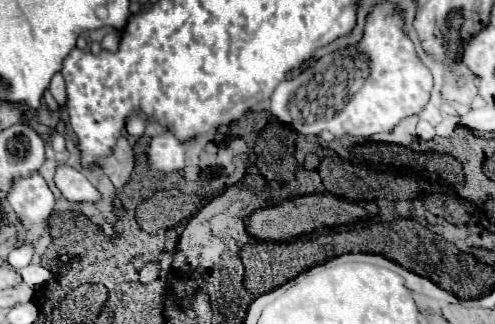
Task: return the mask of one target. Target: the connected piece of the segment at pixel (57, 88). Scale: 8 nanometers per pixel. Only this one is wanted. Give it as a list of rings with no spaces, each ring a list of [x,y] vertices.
[[[61,73],[53,75],[53,79],[51,79],[51,95],[55,97],[55,101],[57,101],[59,105],[65,105],[67,95],[65,95],[65,81],[63,81]]]

